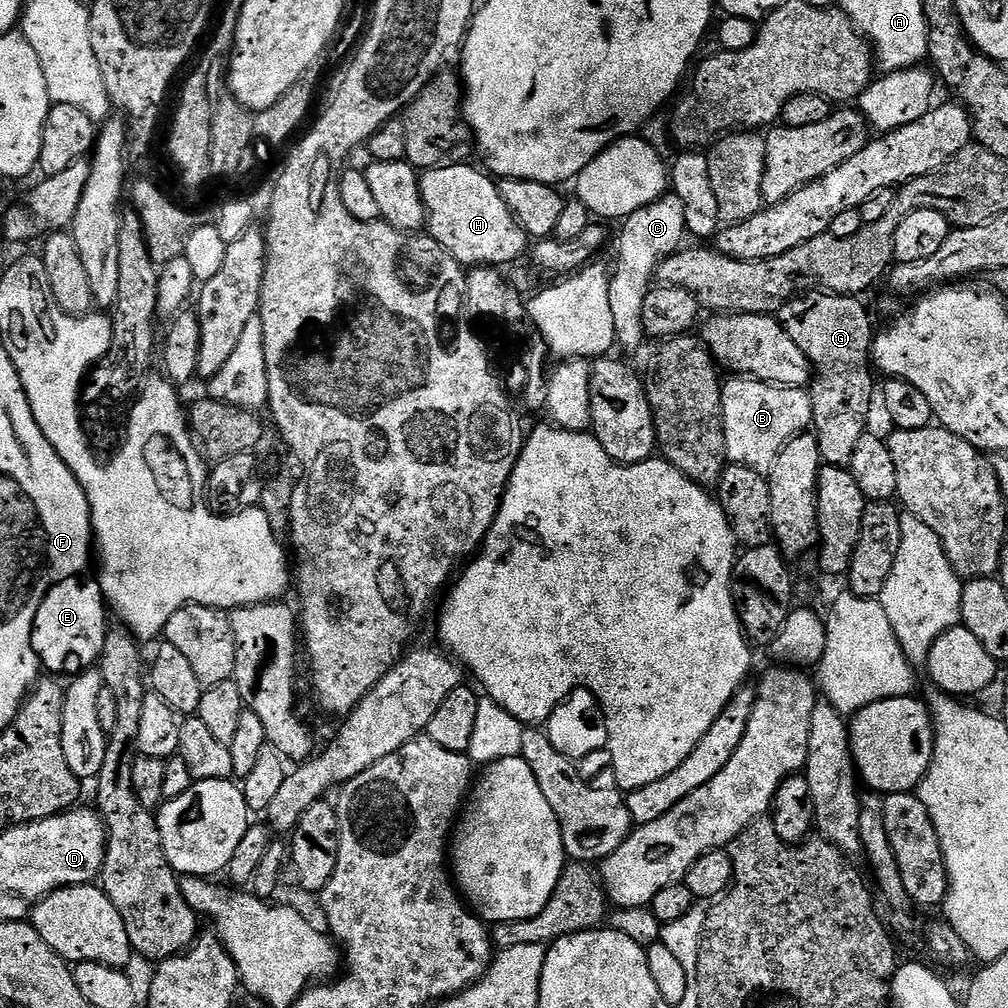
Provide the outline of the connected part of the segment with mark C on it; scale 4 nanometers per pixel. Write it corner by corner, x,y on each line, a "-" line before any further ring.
665,194
653,204
642,206
642,210
634,210
634,214
624,219
621,228
624,229
620,232
620,261
616,264
616,272
614,268
611,273
608,293
617,345
632,352
646,343
642,306
646,302
646,294
653,287
658,265
666,257
679,252
685,243
686,214
675,194

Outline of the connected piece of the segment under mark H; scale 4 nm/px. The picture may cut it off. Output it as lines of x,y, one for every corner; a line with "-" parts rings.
457,162
445,168
429,168
420,176
420,193
426,209
426,232
452,255
461,266
505,266
512,264
530,248
530,237
516,221
510,206
502,202
499,183
487,171

